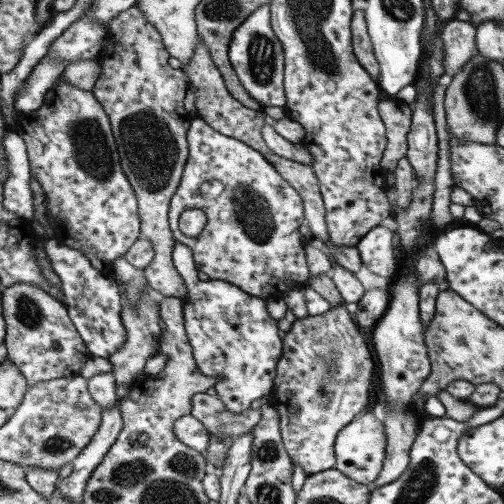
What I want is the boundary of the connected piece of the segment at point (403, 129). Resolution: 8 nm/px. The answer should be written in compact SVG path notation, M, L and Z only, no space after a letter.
M393 97L379 100L376 107L386 130L386 145L380 158L380 166L392 172L397 161L405 157L407 150L406 134L410 127L410 107Z

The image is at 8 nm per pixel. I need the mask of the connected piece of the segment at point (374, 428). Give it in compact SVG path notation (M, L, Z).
M371 411L359 412L346 424L335 437L333 451L335 456L334 470L357 484L368 485L377 478L385 460L384 424L373 417Z

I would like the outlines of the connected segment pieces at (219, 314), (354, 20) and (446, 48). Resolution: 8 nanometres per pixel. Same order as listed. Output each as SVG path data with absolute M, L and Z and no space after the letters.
M175 243L171 256L175 270L183 279L186 293L182 297L182 319L188 343L192 348L192 357L199 372L214 379L213 388L216 397L229 412L243 412L257 398L265 397L272 388L276 373L276 362L282 353L282 339L277 335L277 323L270 317L266 300L251 296L240 288L221 280L201 281L190 259L192 252L188 246Z
M360 9L353 11L350 23L352 51L355 58L358 60L358 63L375 81L379 75L378 64L365 26L366 24L365 20L363 20L363 11Z
M457 16L443 24L439 37L443 43L444 78L447 80L459 72L475 52L475 28L462 16Z

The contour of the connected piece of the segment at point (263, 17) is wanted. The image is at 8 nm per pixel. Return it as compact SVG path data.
M268 5L256 8L239 27L235 28L231 34L227 54L235 76L252 100L262 108L285 105L286 99L282 88L284 56L282 46L270 28Z

